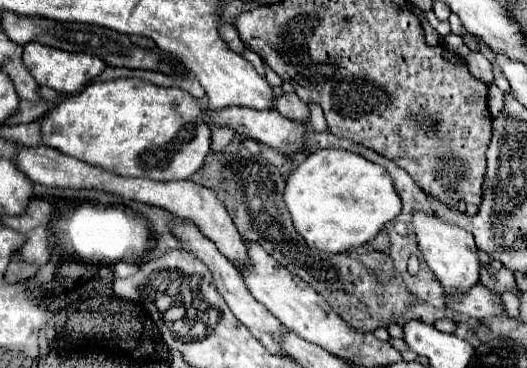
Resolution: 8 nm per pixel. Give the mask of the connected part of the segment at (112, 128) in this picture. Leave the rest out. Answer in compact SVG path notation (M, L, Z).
M140 79L88 85L44 115L40 135L46 147L88 165L122 177L146 177L162 183L194 175L210 149L210 129L200 119L198 101L182 89L156 87Z

